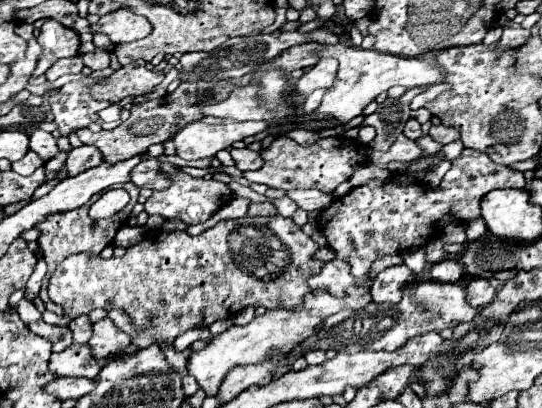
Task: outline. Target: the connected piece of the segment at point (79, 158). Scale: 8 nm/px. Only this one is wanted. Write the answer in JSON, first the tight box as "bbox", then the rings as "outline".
{"bbox":[67,146,103,176],"outline":[[[79,146],[73,148],[67,156],[67,172],[69,176],[77,176],[89,168],[95,168],[103,162],[103,154],[95,146]]]}

